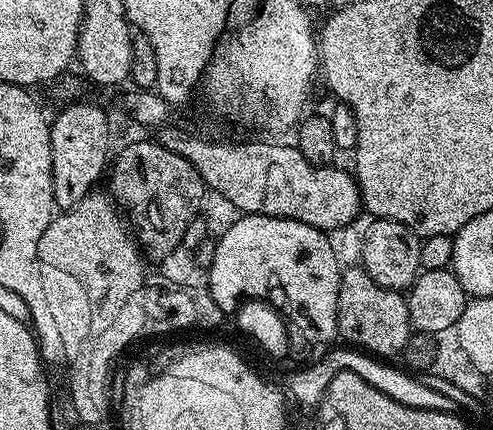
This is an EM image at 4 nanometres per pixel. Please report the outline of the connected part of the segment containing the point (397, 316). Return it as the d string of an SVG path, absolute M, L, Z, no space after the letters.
M360 264L342 268L339 283L339 303L337 304L337 331L346 337L350 346L389 359L392 353L400 354L409 341L411 326L409 323L409 302L404 292L379 287L371 275Z

